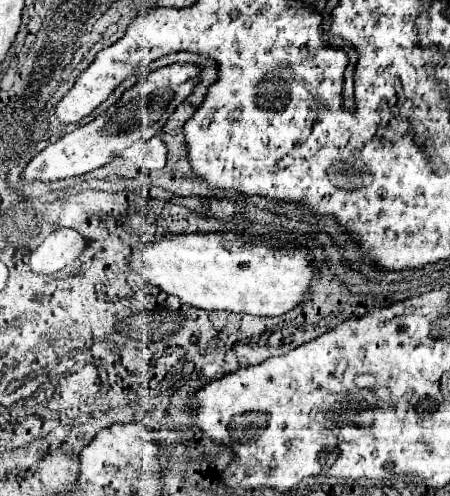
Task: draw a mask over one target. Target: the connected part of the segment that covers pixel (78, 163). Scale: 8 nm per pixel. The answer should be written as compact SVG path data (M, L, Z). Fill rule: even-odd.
M192 63L168 65L146 75L144 81L138 81L136 85L132 85L114 105L110 105L94 121L74 129L72 133L64 135L62 139L58 139L56 143L40 151L24 167L20 175L22 181L50 183L58 179L78 177L98 167L104 167L114 157L118 157L124 149L128 149L132 143L154 137L164 127L168 117L174 113L174 109L192 93L192 87L196 85L196 81L198 81L198 69Z

